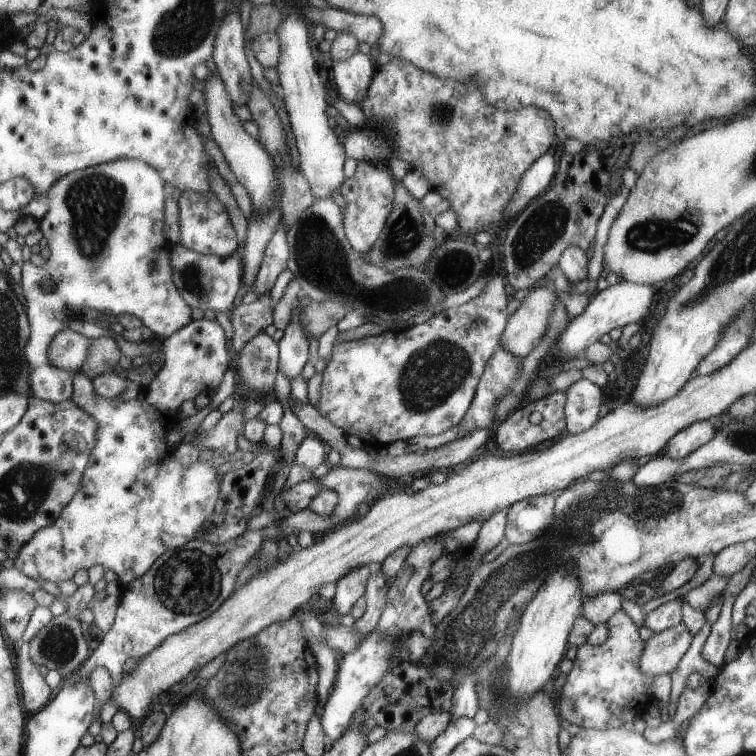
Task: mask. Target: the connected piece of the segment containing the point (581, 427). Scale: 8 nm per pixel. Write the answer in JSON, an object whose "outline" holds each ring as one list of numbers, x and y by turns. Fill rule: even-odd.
{"outline":[[581,378,573,382,564,394,567,434,576,435,591,428,599,418,602,388,587,378]]}

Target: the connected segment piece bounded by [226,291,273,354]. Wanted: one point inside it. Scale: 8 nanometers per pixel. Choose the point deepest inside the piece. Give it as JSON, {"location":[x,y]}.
{"location":[247,320]}

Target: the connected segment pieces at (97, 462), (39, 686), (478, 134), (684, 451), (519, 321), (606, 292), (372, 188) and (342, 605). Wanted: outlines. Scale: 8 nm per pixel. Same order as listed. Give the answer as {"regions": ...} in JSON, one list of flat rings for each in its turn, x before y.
{"regions":[[[202,318,192,320,170,337,160,341,164,365,132,400,120,401,118,398,100,397,94,393,91,380,79,372,73,374,73,394,69,400,91,415,97,423,94,448,91,449,88,466,79,488,69,504,63,508,61,516,49,526,35,532,18,550,12,567,23,576,35,581,47,580,58,585,71,580,73,574,81,568,87,571,92,569,92,566,97,566,97,569,114,572,122,587,129,585,134,578,146,573,163,553,181,548,195,537,214,512,221,476,217,474,216,468,209,465,209,460,200,460,199,457,189,463,188,467,183,467,183,462,179,462,179,454,175,454,176,445,171,443,171,430,175,430,181,421,177,412,181,402,192,398,206,401,217,389,228,367,225,336,215,320]],[[28,642,17,644,17,669,19,686,23,686,23,710,31,715,41,710,53,694,43,680,44,677,39,674,38,666,29,658,27,644]],[[397,57,376,67,365,98,358,107,371,123,384,124,384,128,389,129,393,138,393,156,402,160,409,171,417,171,426,177,430,189,449,201,458,226,469,233,487,230,489,224,504,228,509,219,506,206,517,192,522,174,542,154,549,152,553,136,556,136,550,114,545,110,529,106,516,111,499,111,485,102,476,83,435,77]],[[708,420,697,421,681,429,667,441,662,451,664,458,680,459,693,453,701,445,709,442,714,437,716,430]],[[552,283,532,288,507,321,500,346,521,360,526,357,542,340,555,300]],[[621,281,609,287,600,286,588,299,588,303,572,320,569,320,565,328,559,333,554,346,557,346,559,358,561,361,564,356,574,356,580,350,587,348,590,344,597,341,601,334,607,334,609,330,619,326,622,328,625,324,636,322,639,324,642,318,645,318,656,288,651,285,638,285,629,281]],[[359,161,353,176,340,184,338,192,345,201,342,229,347,242,361,255,373,246,391,210,391,175,381,164]],[[368,565,358,566,358,568,351,569,349,573,345,573,341,578,334,582,335,593,332,597,333,605,331,609,340,615,347,614,353,603,359,596,364,593,366,589,366,582,372,567]]]}

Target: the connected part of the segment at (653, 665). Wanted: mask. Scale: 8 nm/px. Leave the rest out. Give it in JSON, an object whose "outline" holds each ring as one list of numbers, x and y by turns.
{"outline":[[682,621,661,632,653,633,643,642,645,648,638,658,638,670,651,677,670,674,689,648,691,639,691,634]]}

